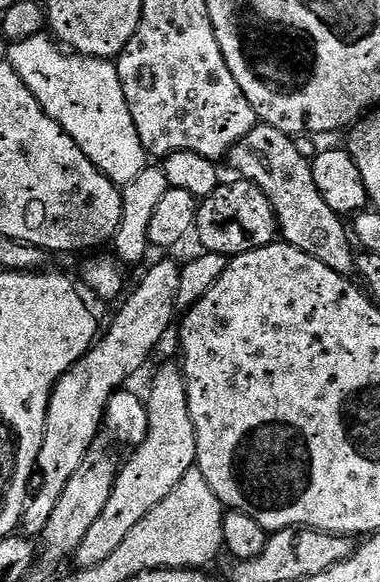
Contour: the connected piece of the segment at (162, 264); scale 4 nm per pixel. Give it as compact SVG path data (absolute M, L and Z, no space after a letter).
M161 260L158 264L153 264L141 276L141 281L137 284L137 289L120 301L121 309L113 316L113 321L109 324L109 329L104 329L103 335L89 349L87 355L81 359L79 364L73 365L72 369L62 376L60 382L53 388L53 393L47 406L47 418L45 419L45 433L43 434L43 446L39 450L36 471L41 476L41 489L34 491L30 495L25 513L21 515L19 525L20 531L30 538L40 537L41 531L47 526L47 518L51 518L56 504L59 503L59 494L63 494L63 489L67 487L67 482L71 482L71 474L79 470L79 465L83 463L83 458L87 458L87 450L99 439L105 423L105 410L109 405L109 399L122 391L125 384L145 363L149 360L149 355L161 344L161 339L169 332L169 327L174 327L175 317L178 315L177 294L181 289L181 269L180 263L173 260Z

